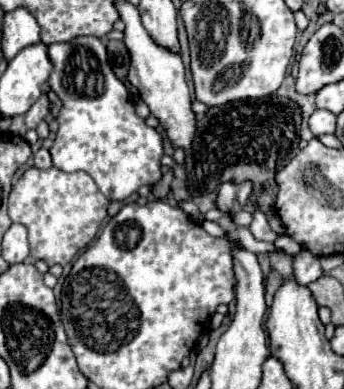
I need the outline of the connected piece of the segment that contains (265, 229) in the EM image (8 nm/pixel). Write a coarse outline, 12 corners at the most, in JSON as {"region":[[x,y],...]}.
{"region":[[253,203],[251,233],[259,241],[275,241],[275,233],[265,221],[265,213]]}

